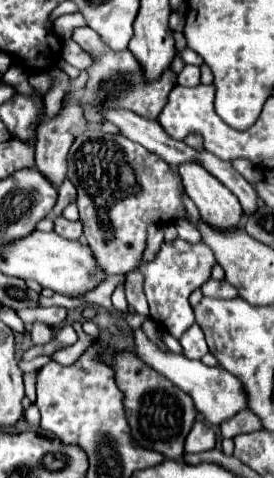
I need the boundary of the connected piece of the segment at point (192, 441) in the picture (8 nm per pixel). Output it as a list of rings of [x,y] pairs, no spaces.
[[[195,422],[187,440],[185,440],[185,452],[205,452],[215,446],[217,434],[215,428],[207,422]]]

